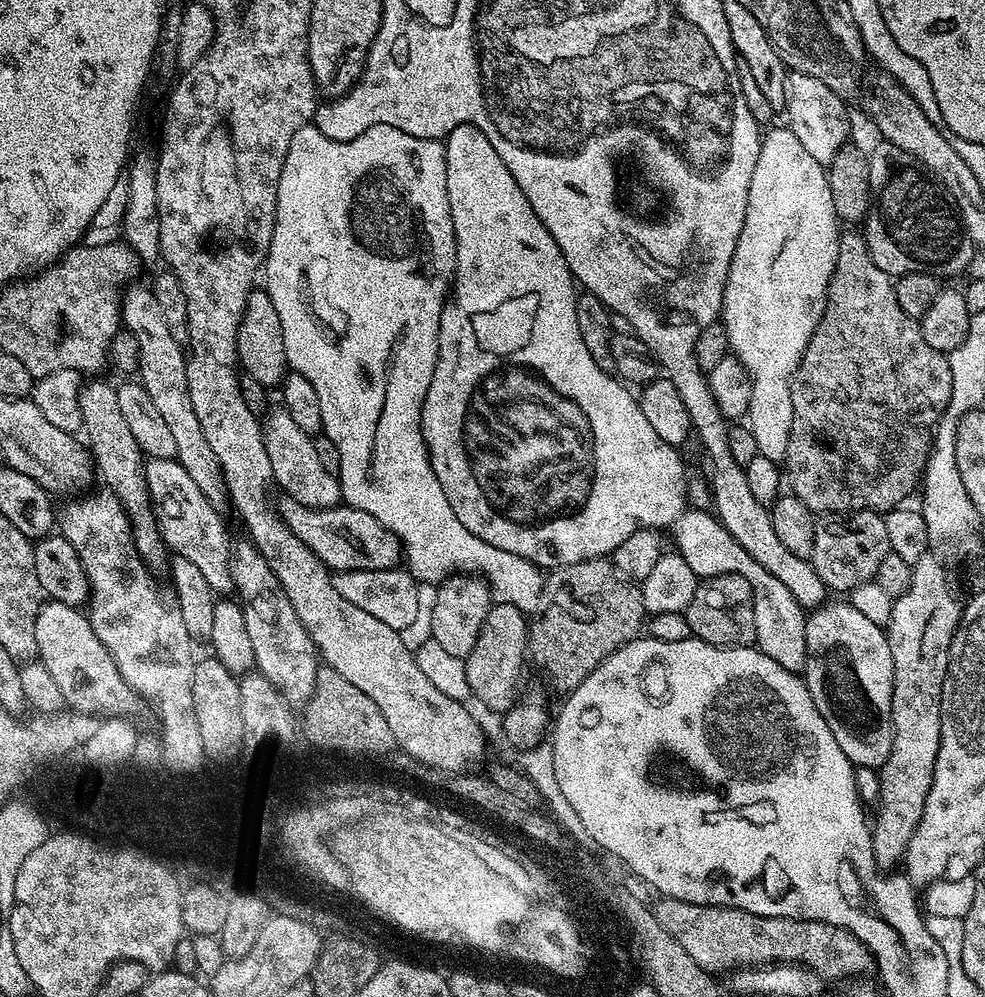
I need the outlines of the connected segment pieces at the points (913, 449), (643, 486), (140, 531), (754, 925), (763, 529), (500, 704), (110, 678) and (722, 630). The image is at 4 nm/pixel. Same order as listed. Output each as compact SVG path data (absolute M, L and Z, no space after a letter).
M844 230L840 233L838 242L838 262L834 266L834 274L828 287L828 305L802 354L802 362L792 379L790 402L792 403L792 425L790 426L790 442L788 453L783 463L786 465L786 484L790 487L791 495L806 502L811 512L831 514L834 512L889 512L891 508L899 508L912 491L917 491L918 481L923 477L928 458L932 455L932 437L934 429L940 423L941 415L948 410L950 394L952 393L952 375L947 355L922 338L919 323L898 306L896 286L893 277L887 276L878 266L874 266L874 258L870 258L868 247L863 235L856 230Z
M470 123L459 124L457 128L452 129L452 133L443 141L443 145L446 154L446 198L450 198L450 218L454 222L454 234L456 235L456 275L452 277L450 295L447 297L440 315L438 362L434 366L434 378L430 378L430 390L426 390L426 402L422 406L422 418L420 419L420 433L424 435L424 445L428 448L432 469L438 482L442 482L442 490L450 502L450 510L454 510L458 522L462 522L462 526L466 526L466 530L470 530L470 534L482 538L482 542L486 542L490 546L498 546L498 550L510 550L510 554L518 554L531 564L537 564L542 570L555 570L566 564L577 564L583 560L599 560L607 557L615 548L622 546L622 542L626 542L626 538L630 538L630 534L643 528L665 530L664 528L670 527L683 514L684 506L686 507L689 503L688 483L690 480L688 476L684 477L684 460L679 456L681 453L666 442L662 442L662 438L658 438L656 431L650 427L650 422L646 422L646 414L642 414L639 399L633 393L631 396L627 392L629 389L613 373L604 372L602 366L598 366L598 362L594 362L594 358L590 358L590 350L586 350L586 342L582 342L582 333L578 331L577 281L572 275L570 266L566 266L566 258L562 258L562 250L558 250L558 242L554 242L550 230L546 230L546 226L542 226L538 214L534 214L534 206L530 206L530 202L526 202L526 194L522 194L522 186L518 186L518 182L514 182L514 174L510 174L510 170L506 170L506 162L502 162L502 158L498 158L498 150L494 150L494 146L490 146L490 138L486 138L486 134L482 134L482 130L478 130L478 126Z
M92 378L83 385L78 394L78 406L82 414L80 427L83 435L88 435L86 447L92 457L95 475L101 480L101 485L118 498L124 507L128 520L132 523L132 537L138 554L153 573L167 569L170 564L170 551L160 536L159 526L156 525L155 512L152 509L150 494L147 492L144 477L145 457L134 442L134 434L126 426L122 409L118 407L118 394L113 385L108 385L104 378Z
M657 899L654 911L658 922L710 974L716 972L731 973L737 968L754 968L762 964L801 964L810 970L814 970L825 981L844 980L847 976L852 978L864 978L868 971L873 971L874 961L870 950L850 930L842 926L830 926L830 922L814 922L813 920L799 920L798 918L770 918L750 914L741 908L723 908L717 904L695 904L694 902L682 902L681 900Z
M734 458L711 460L710 464L710 470L712 470L710 504L712 508L716 507L716 516L720 519L719 527L723 531L729 532L738 542L738 546L742 546L742 550L746 550L746 554L750 554L750 558L754 558L754 562L766 566L766 570L770 570L770 574L774 574L774 578L780 579L790 589L790 594L794 594L794 598L798 598L798 602L804 609L819 608L821 604L825 603L820 596L822 578L818 578L811 560L798 558L798 554L790 554L790 550L786 550L786 546L782 546L778 534L774 534L771 511L762 502L758 502L758 498L754 498L754 494L750 494L744 466L739 465Z
M493 603L478 634L478 642L474 642L474 650L470 650L464 660L466 680L470 682L472 696L480 699L492 712L508 713L518 701L516 687L520 684L524 660L526 664L526 657L529 655L529 631L529 617L520 612L518 606Z
M57 600L40 605L34 622L36 656L62 689L62 698L69 709L95 714L100 718L123 717L138 703L138 697L124 681L114 658L98 642L87 615L80 608L72 608Z
M738 574L709 576L696 585L694 598L684 617L690 622L692 636L719 648L747 648L756 642L756 611L750 582Z

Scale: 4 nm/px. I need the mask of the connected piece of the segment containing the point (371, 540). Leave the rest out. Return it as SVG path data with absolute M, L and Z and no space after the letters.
M280 494L274 500L276 513L290 528L290 534L302 542L333 573L354 570L386 570L395 568L402 560L400 538L378 518L366 514L366 510L337 506L334 508L307 508L302 502Z

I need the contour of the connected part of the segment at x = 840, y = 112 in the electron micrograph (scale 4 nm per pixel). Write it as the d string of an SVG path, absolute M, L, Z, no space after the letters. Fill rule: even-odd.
M789 71L786 82L787 123L795 132L798 142L802 142L802 147L814 158L814 162L825 166L831 164L838 150L849 143L848 108L844 100L845 97L830 90L826 82L818 82L818 78L810 78L801 72Z

